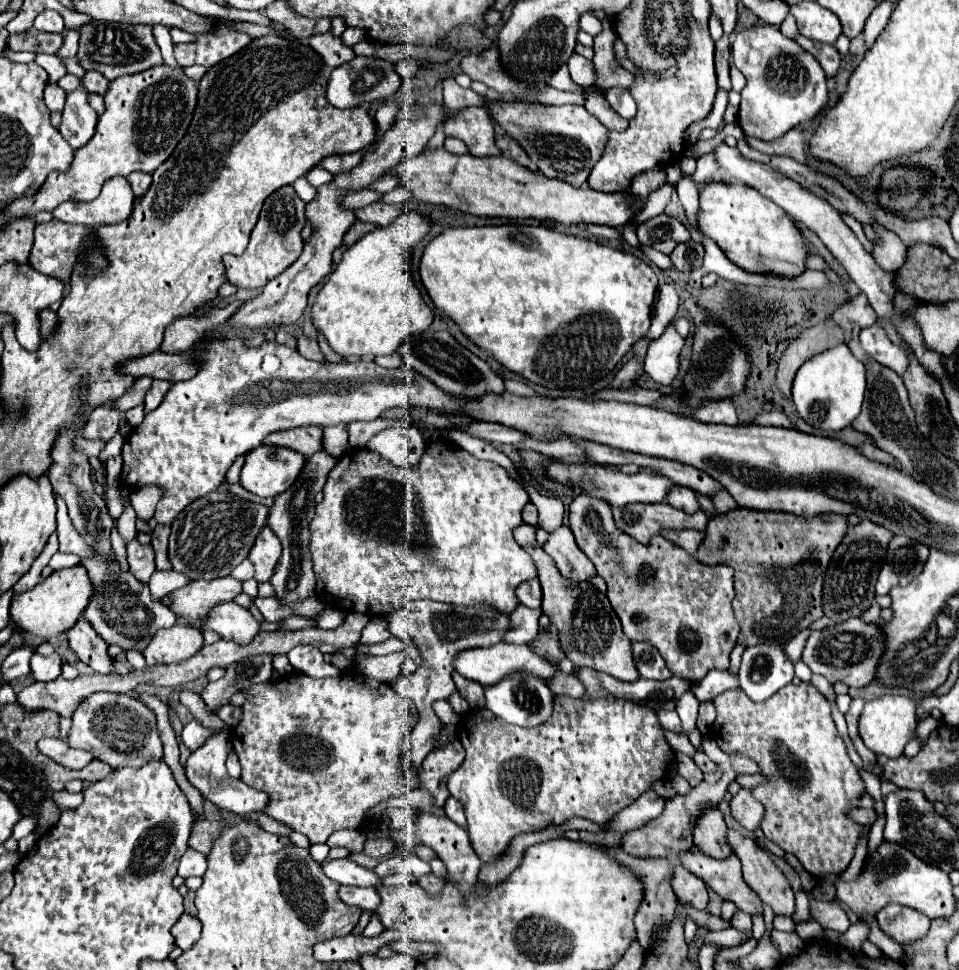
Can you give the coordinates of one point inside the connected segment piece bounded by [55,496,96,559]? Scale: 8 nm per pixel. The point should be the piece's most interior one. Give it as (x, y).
(69, 541)

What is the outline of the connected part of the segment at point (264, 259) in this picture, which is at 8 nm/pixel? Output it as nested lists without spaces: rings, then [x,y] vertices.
[[[285,186],[273,192],[263,204],[259,222],[251,232],[251,242],[247,250],[240,256],[230,254],[223,256],[227,281],[235,284],[237,288],[263,288],[271,278],[287,270],[301,256],[303,224],[305,224],[305,202],[295,194],[293,186]]]

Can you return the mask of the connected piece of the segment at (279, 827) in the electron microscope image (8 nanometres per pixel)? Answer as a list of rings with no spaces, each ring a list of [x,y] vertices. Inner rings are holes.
[[[250,813],[243,816],[248,820],[257,822],[257,824],[265,831],[281,836],[288,836],[293,830],[272,818],[269,818],[264,813]]]

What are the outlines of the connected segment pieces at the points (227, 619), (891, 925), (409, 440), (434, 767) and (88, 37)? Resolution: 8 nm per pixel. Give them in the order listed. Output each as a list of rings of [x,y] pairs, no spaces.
[[[235,602],[211,608],[205,628],[215,630],[221,638],[233,640],[241,646],[253,642],[253,638],[259,634],[259,622],[249,610],[241,608]]]
[[[887,904],[875,914],[875,918],[879,922],[879,928],[899,944],[919,940],[919,936],[925,936],[931,924],[925,914],[897,904]]]
[[[407,424],[379,432],[367,442],[367,448],[379,452],[401,468],[411,468],[421,460],[427,444],[421,436],[421,430]]]
[[[451,740],[445,746],[435,748],[423,760],[421,786],[433,794],[437,806],[443,806],[445,800],[449,798],[445,776],[449,776],[449,772],[455,772],[463,760],[465,760],[465,748],[461,746],[459,740]]]
[[[91,20],[85,26],[81,26],[81,38],[79,38],[79,52],[77,60],[85,70],[97,70],[107,80],[115,80],[125,74],[137,74],[147,68],[153,68],[163,62],[159,46],[155,44],[151,26],[145,24],[105,24]]]

